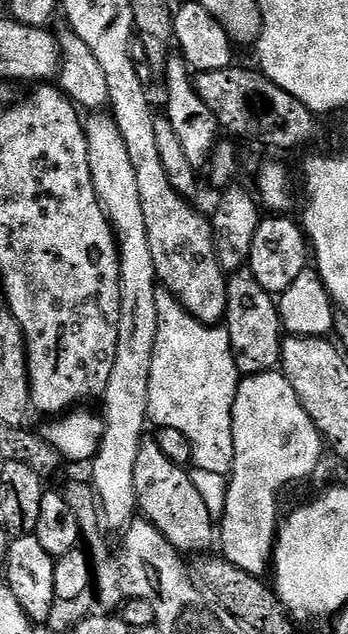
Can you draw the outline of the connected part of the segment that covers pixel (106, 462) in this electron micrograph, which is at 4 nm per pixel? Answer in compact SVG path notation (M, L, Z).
M92 113L83 120L86 141L88 142L88 156L90 157L90 173L92 174L92 184L96 190L96 195L100 198L100 205L105 213L108 214L108 220L112 223L112 230L116 233L118 246L120 249L120 292L122 301L120 302L120 324L118 325L118 349L114 353L114 369L110 369L110 381L106 381L106 389L102 396L104 411L102 418L104 421L104 436L100 439L100 448L96 451L95 459L91 460L92 479L91 486L96 492L98 506L102 512L102 519L105 524L112 527L127 528L129 524L137 518L138 508L136 505L136 494L134 493L134 461L138 461L138 449L142 446L146 438L144 426L149 426L148 417L148 398L150 397L150 365L154 361L154 341L158 337L158 305L156 304L156 293L158 290L158 280L156 270L154 269L154 257L150 257L150 241L146 237L146 217L142 217L142 197L138 197L138 177L134 177L134 164L130 162L130 152L126 150L126 141L122 141L122 133L118 133L118 125L113 121L111 114Z

